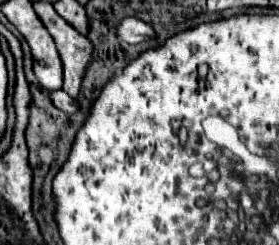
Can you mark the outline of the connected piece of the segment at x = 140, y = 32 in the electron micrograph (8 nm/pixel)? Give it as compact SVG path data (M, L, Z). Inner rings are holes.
M126 18L126 20L122 20L122 24L118 28L118 34L128 44L140 44L140 42L150 40L150 38L156 36L154 28L150 24L146 24L146 22L138 20L138 18Z

